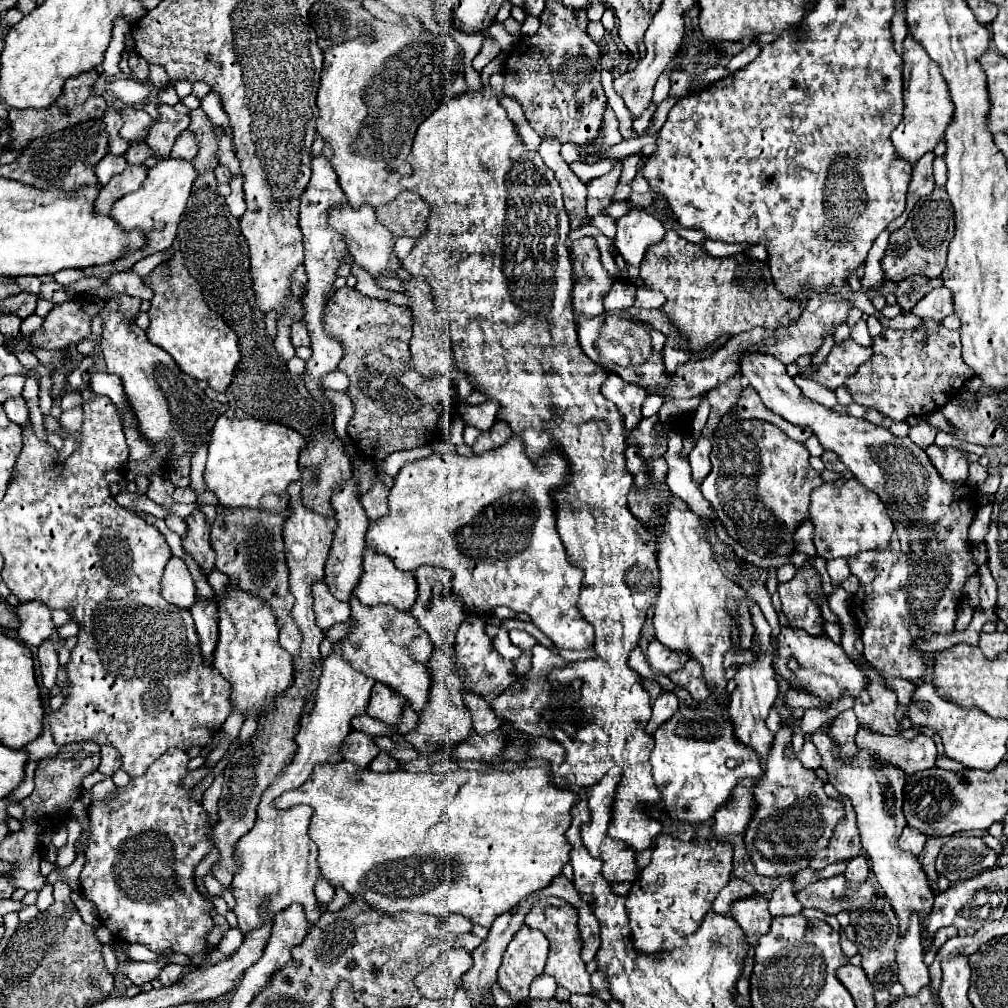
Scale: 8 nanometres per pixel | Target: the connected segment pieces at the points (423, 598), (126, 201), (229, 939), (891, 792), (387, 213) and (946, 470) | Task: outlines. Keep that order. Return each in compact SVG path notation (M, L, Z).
M421 566L415 572L415 578L417 578L417 584L421 588L417 592L419 596L417 596L417 602L411 608L411 614L415 616L415 620L419 622L419 626L429 634L433 646L441 648L441 646L445 646L447 632L457 632L459 626L461 626L461 622L467 618L465 604L451 591L453 574L447 568Z
M165 158L161 160L157 166L153 166L147 174L147 180L143 182L143 186L131 194L125 194L123 198L119 198L115 204L113 204L113 210L111 210L111 216L119 222L119 226L123 226L125 230L131 230L131 228L141 228L145 232L145 236L149 238L149 244L147 248L143 248L141 252L135 252L135 254L127 254L125 258L113 262L113 264L105 264L105 266L95 266L95 268L87 268L85 272L91 274L91 276L97 276L101 280L107 280L109 274L113 272L123 272L123 270L129 270L137 260L149 256L149 254L155 254L155 252L161 252L165 248L171 246L173 238L175 238L175 232L177 232L177 226L181 222L181 214L185 212L185 206L187 206L187 200L189 200L189 194L191 194L191 186L193 182L197 180L197 168L193 166L191 160L183 160L183 158Z
M229 928L229 932L223 936L223 940L219 944L219 950L225 956L231 956L231 954L235 954L235 950L239 950L239 946L241 946L243 940L245 940L245 936L241 934L239 928Z
M829 724L821 726L819 730L815 730L811 734L811 742L815 744L817 754L821 756L823 768L827 770L829 780L835 786L835 790L839 794L847 796L853 804L863 850L865 850L867 858L871 860L871 868L875 872L877 882L881 884L885 896L891 900L891 906L897 912L899 934L905 934L905 930L909 930L909 918L913 914L917 914L919 922L921 922L921 944L925 946L925 952L929 952L933 946L933 936L927 934L927 930L923 926L923 918L929 916L935 894L929 886L927 874L925 874L919 858L913 854L905 854L905 850L897 848L897 838L899 838L901 830L907 826L903 810L901 810L905 772L893 764L879 764L877 756L861 746L857 746L853 760L845 762L841 756L835 756L835 752L841 752L841 746L837 740L831 738L829 730L831 730Z
M403 192L393 202L377 208L377 220L385 224L397 236L409 236L417 240L427 228L427 218L431 210L427 202L413 194Z
M931 444L929 448L925 448L925 452L929 454L929 460L933 462L941 478L945 478L945 482L965 482L967 480L967 460L961 450L955 450L955 448L941 450Z

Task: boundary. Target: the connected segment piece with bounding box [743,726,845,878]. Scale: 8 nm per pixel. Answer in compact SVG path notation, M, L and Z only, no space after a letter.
M783 726L773 740L773 748L763 762L765 774L757 782L755 790L755 812L745 828L743 840L749 858L761 876L793 876L809 866L809 858L829 846L829 838L841 822L843 804L831 800L823 792L823 780L817 778L813 770L807 770L799 760L789 760L783 756L783 748L791 744L791 728Z

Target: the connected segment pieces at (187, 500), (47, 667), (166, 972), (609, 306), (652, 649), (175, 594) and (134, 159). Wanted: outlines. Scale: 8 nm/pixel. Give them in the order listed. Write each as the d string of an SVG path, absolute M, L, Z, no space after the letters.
M177 488L175 494L173 494L173 498L177 502L181 502L181 504L193 504L197 500L197 496L195 496L195 492L191 488Z
M51 640L43 642L39 646L39 668L41 668L41 680L47 690L57 686L57 670L59 670L59 660L57 660L57 650L51 644Z
M167 964L167 966L163 968L159 980L163 982L163 986L171 986L171 984L175 984L175 982L183 976L183 970L185 970L185 968L183 968L181 964Z
M615 280L609 294L605 294L603 306L607 312L611 312L611 310L629 308L633 306L633 302L635 302L635 284L627 280Z
M657 640L649 642L647 662L651 664L653 670L657 670L657 672L661 672L665 676L675 672L675 670L679 670L687 660L689 660L689 654L681 654L677 650L669 650L667 646L663 646Z
M179 558L169 560L169 564L165 568L165 574L163 574L161 588L163 588L163 592L161 592L163 598L169 600L171 604L179 606L179 608L189 610L195 602L193 578L191 578L185 562L179 560Z
M143 142L143 144L131 144L125 158L129 164L141 164L145 162L149 156L153 156L153 150Z

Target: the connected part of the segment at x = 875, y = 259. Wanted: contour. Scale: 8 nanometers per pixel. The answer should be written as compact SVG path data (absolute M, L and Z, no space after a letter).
M883 230L879 234L879 238L875 240L873 248L869 250L869 256L867 256L867 262L865 262L865 278L861 280L861 284L864 288L879 288L882 282L882 268L881 258L885 254L885 248L887 248L887 242L889 242L889 232Z

